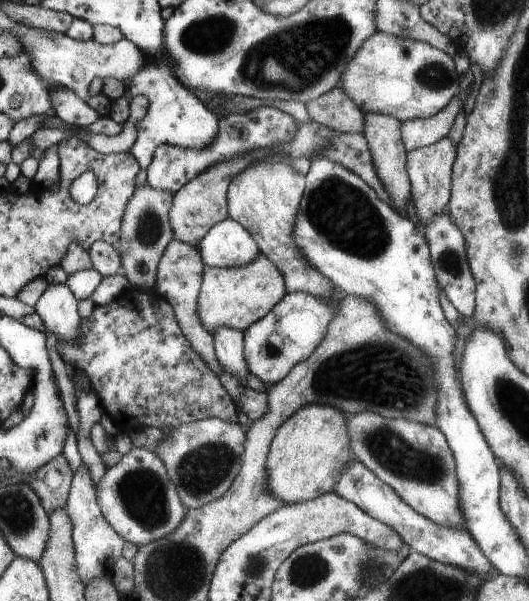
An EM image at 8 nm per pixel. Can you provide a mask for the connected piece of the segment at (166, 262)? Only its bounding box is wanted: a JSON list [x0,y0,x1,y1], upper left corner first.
[154,241,246,401]

